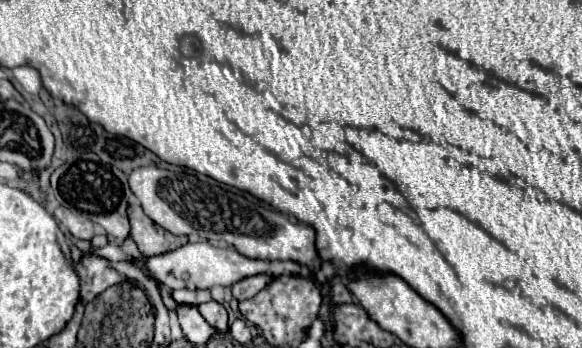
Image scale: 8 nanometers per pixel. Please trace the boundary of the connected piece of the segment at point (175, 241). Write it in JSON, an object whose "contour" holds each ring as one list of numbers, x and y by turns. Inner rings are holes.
{"contour":[[130,204,128,216,130,216,130,226,132,226,130,238,136,242,140,254,144,254,144,256,164,254,164,252,176,250,188,242,186,236,174,236,168,230,154,224,138,204]]}

